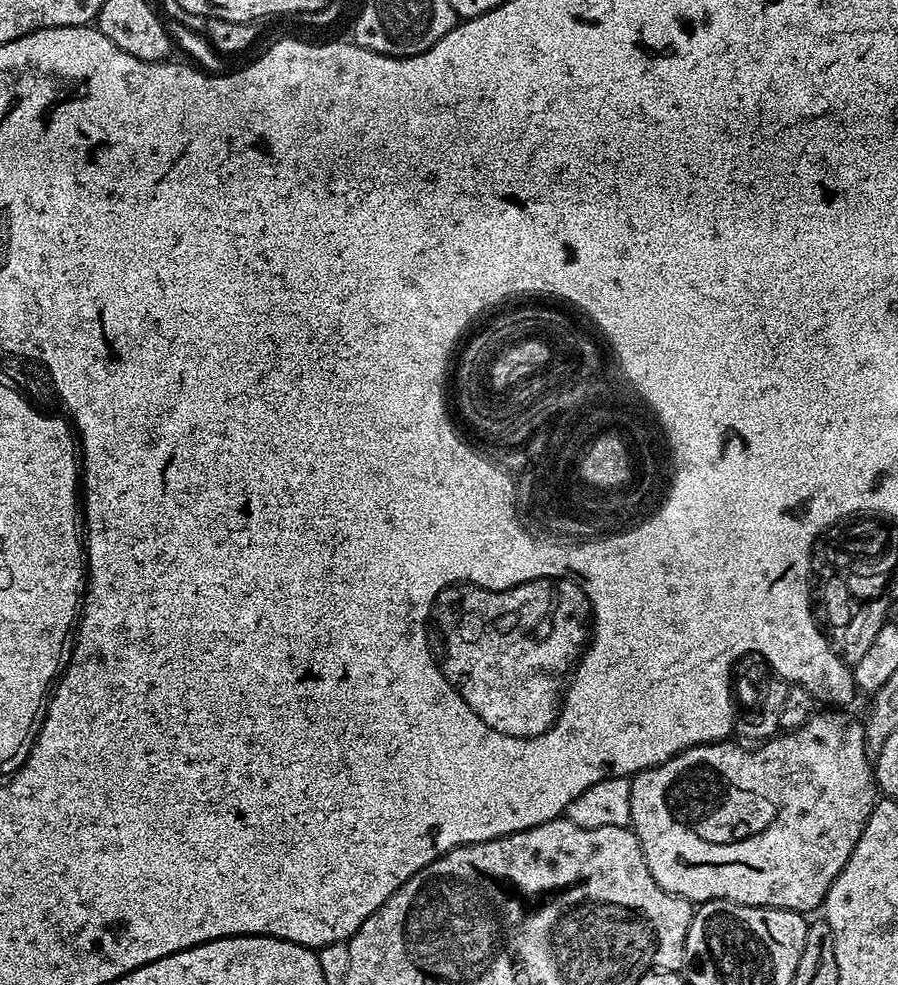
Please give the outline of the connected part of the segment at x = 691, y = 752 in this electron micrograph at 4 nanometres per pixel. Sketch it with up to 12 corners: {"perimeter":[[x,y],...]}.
{"perimeter":[[864,724],[631,777],[683,900],[809,914],[878,799]]}

